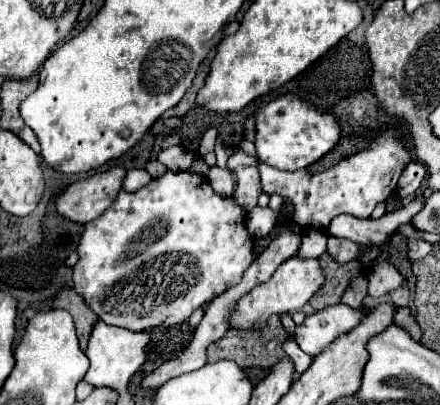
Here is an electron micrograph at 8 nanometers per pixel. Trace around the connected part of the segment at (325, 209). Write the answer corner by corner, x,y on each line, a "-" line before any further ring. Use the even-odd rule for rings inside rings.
389,127
379,137
375,137
367,149
345,157
343,161
339,161
337,165
321,173
309,173
307,169
287,173
287,171
269,167
265,163
259,163
257,167
259,167
263,191
269,195
277,193
293,203
295,225
325,231
331,219
341,213
347,213
359,219
369,219
371,211
397,189
397,179
411,161
413,157
403,145
403,141
397,137
395,127

